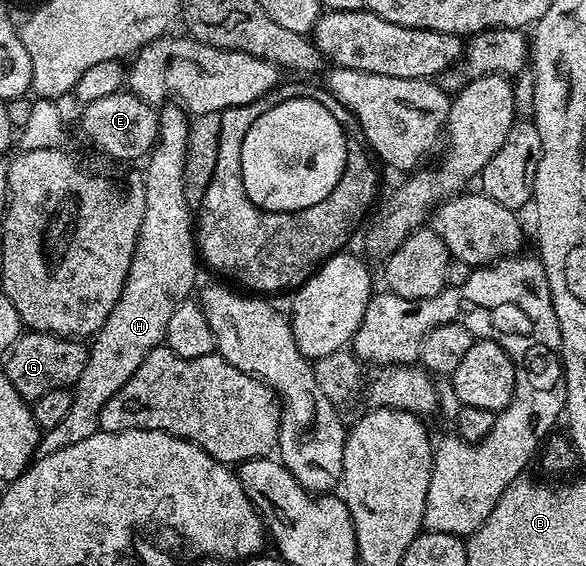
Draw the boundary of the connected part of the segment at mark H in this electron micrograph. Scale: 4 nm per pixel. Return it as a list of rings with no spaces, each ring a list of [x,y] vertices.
[[[176,103],[165,104],[158,116],[156,143],[146,158],[148,166],[142,178],[144,219],[122,295],[114,311],[110,311],[106,323],[94,334],[86,367],[82,367],[82,375],[78,375],[76,384],[71,386],[70,411],[63,417],[62,423],[43,430],[40,442],[36,444],[36,457],[54,455],[54,451],[62,451],[62,447],[74,447],[74,443],[82,443],[82,439],[90,439],[90,435],[101,432],[102,407],[106,407],[106,403],[110,403],[110,399],[126,387],[126,379],[142,367],[142,359],[164,345],[170,315],[174,315],[175,309],[189,300],[197,288],[198,249],[194,244],[194,213],[188,208],[186,195],[182,192],[190,117]]]

